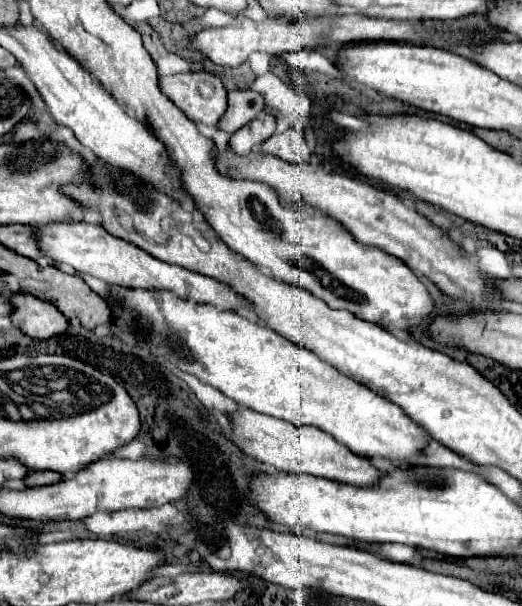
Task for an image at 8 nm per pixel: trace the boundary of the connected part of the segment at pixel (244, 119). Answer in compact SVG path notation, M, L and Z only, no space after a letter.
M252 89L230 91L228 93L228 111L220 119L220 129L234 133L240 127L248 125L252 117L264 111L264 97Z

